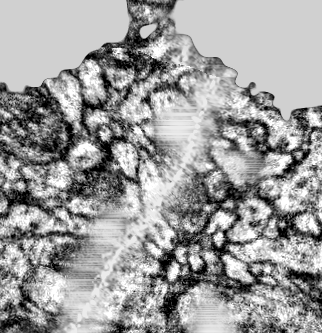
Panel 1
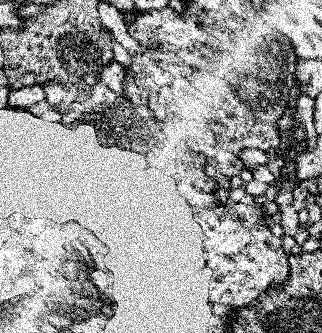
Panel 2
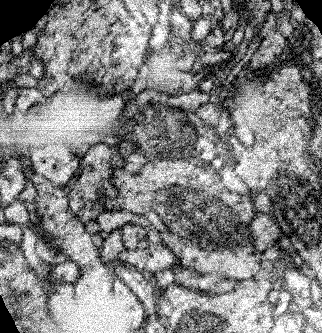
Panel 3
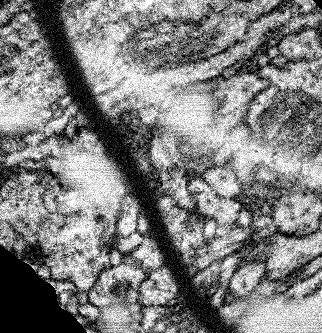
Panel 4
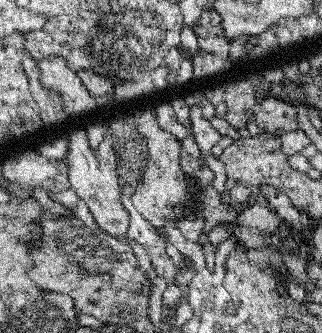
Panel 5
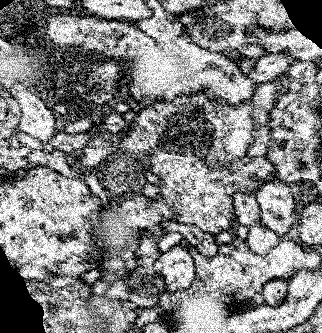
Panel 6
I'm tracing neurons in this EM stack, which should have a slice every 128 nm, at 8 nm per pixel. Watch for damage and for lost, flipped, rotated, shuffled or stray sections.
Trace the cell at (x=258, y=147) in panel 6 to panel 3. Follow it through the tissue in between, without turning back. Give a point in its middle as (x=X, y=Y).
(x=108, y=220)

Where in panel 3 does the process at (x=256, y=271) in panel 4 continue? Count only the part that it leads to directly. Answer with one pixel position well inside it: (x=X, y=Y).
(x=66, y=270)

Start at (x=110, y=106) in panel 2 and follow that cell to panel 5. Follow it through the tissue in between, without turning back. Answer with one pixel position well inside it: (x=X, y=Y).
(x=161, y=197)

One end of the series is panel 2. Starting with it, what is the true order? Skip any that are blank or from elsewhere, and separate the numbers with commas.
2, 5, 1, 4, 3, 6

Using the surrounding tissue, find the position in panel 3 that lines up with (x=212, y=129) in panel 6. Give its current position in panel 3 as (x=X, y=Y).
(x=202, y=236)

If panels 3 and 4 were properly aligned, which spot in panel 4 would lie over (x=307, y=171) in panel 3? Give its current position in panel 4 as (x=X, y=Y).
(x=143, y=22)

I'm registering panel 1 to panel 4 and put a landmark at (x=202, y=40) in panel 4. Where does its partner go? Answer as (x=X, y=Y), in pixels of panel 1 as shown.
(x=44, y=247)

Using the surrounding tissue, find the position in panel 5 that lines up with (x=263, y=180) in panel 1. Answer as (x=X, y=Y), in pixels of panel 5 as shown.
(x=219, y=154)

